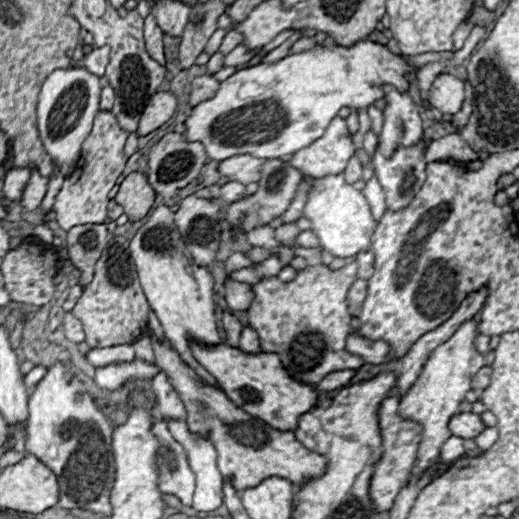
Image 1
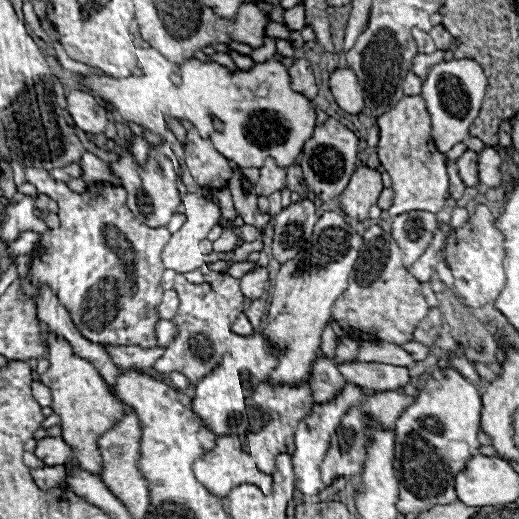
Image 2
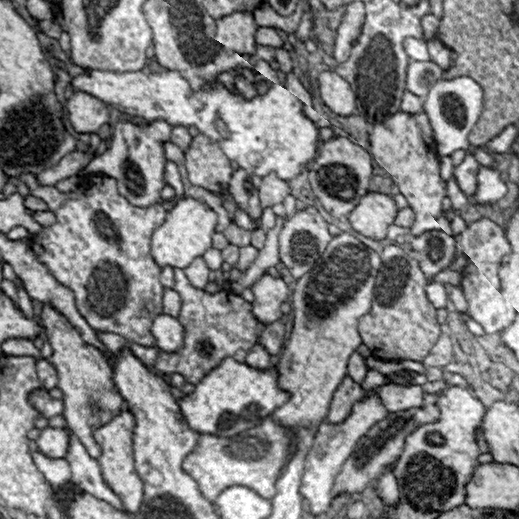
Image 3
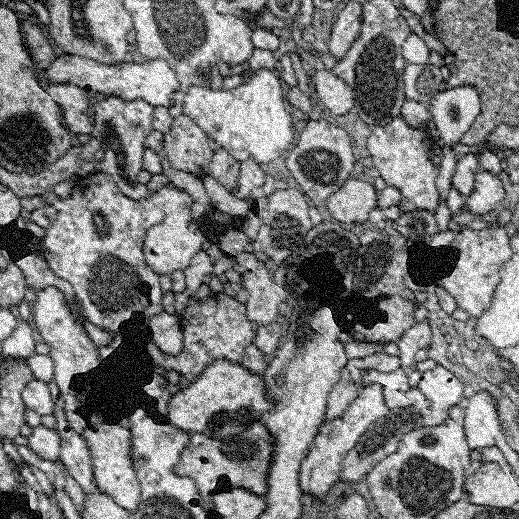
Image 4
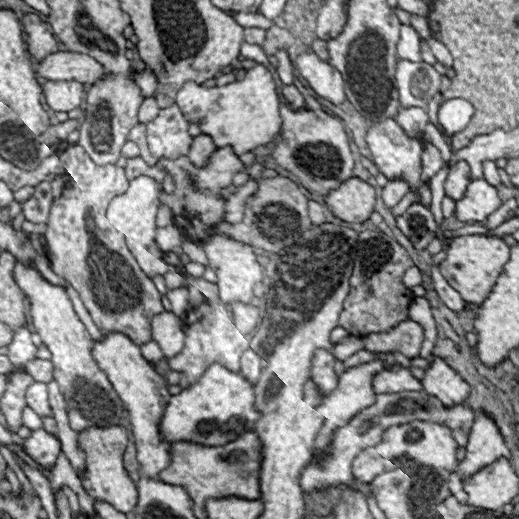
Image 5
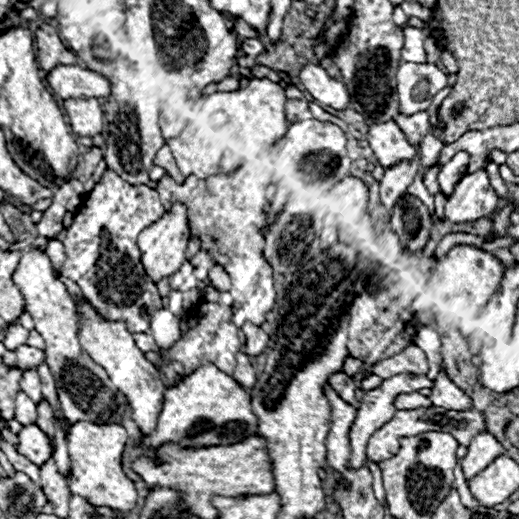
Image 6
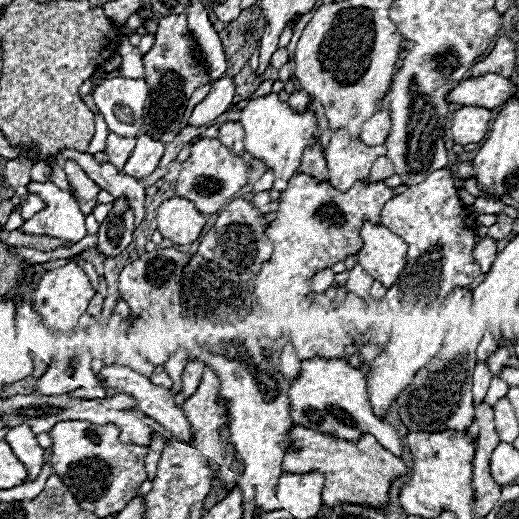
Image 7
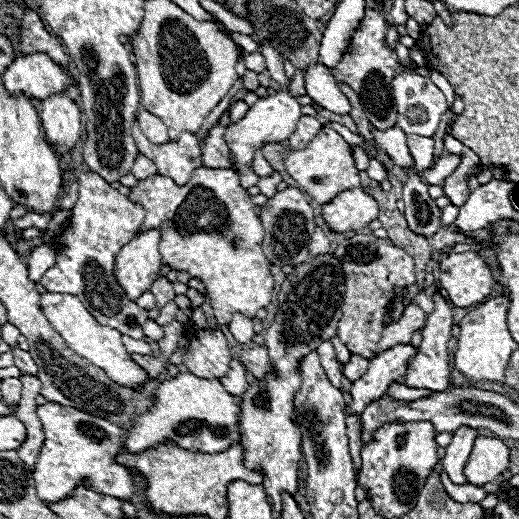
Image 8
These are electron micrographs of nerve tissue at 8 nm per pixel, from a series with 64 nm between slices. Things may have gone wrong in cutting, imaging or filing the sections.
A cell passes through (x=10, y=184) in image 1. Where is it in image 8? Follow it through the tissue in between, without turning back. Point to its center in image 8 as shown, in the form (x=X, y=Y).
(x=489, y=204)

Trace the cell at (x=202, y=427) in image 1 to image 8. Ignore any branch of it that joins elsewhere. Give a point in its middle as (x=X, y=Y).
(x=185, y=481)

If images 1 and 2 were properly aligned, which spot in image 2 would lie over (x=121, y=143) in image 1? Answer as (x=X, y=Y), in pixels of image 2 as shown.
(x=388, y=129)

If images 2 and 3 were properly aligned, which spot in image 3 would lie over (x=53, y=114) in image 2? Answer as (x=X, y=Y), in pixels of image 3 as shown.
(x=53, y=115)

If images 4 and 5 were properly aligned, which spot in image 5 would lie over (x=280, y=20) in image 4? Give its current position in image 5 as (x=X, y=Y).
(x=273, y=11)

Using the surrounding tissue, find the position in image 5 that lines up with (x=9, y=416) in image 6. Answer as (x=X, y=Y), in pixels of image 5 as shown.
(x=11, y=422)

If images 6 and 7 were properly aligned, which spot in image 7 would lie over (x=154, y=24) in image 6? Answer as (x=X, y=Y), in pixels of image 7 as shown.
(x=370, y=33)

